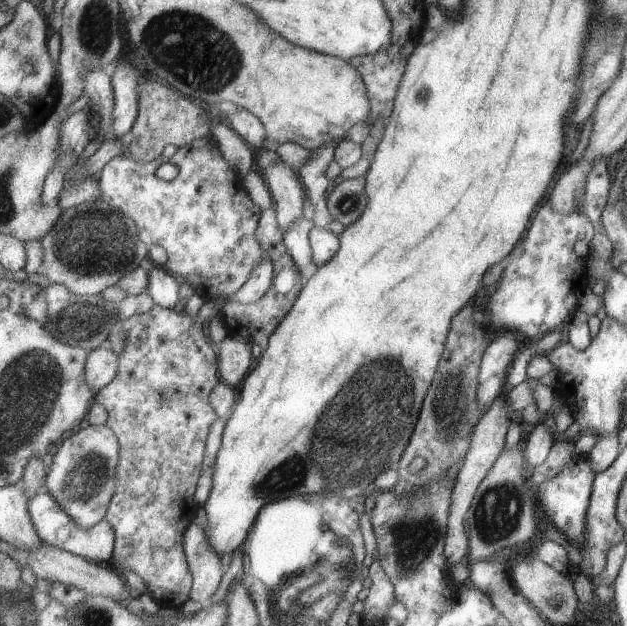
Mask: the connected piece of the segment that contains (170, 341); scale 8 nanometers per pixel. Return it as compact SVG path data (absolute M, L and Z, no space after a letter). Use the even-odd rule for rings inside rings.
M205 303L195 319L183 310L157 305L150 313L136 314L123 321L122 328L127 332L128 339L126 349L119 355L121 372L110 385L99 391L97 397L97 401L108 408L108 424L118 434L123 447L121 465L117 469L117 493L107 515L117 531L115 560L119 567L131 568L146 579L151 596L162 608L179 609L190 601L195 586L185 537L200 511L196 491L204 473L208 435L219 418L211 395L224 381L221 377L220 350L211 340L207 327L215 316L221 317L221 313L213 303ZM162 395L168 395L168 401L164 401Z

